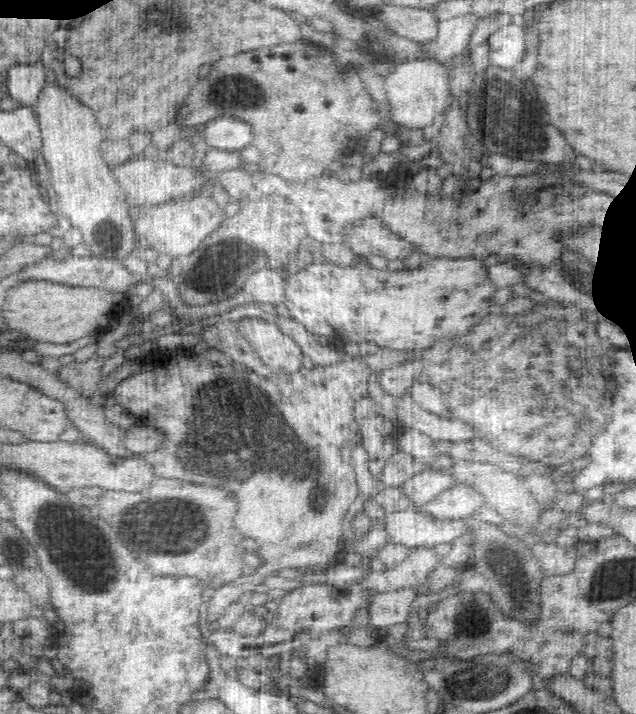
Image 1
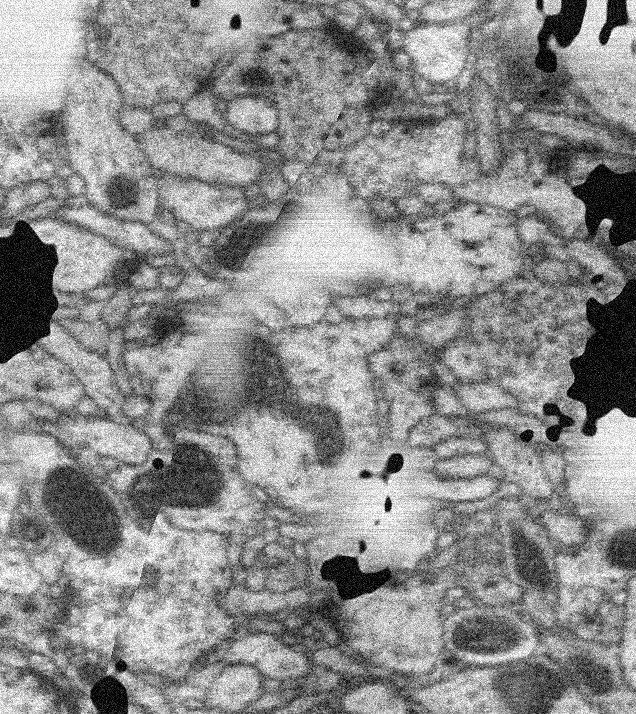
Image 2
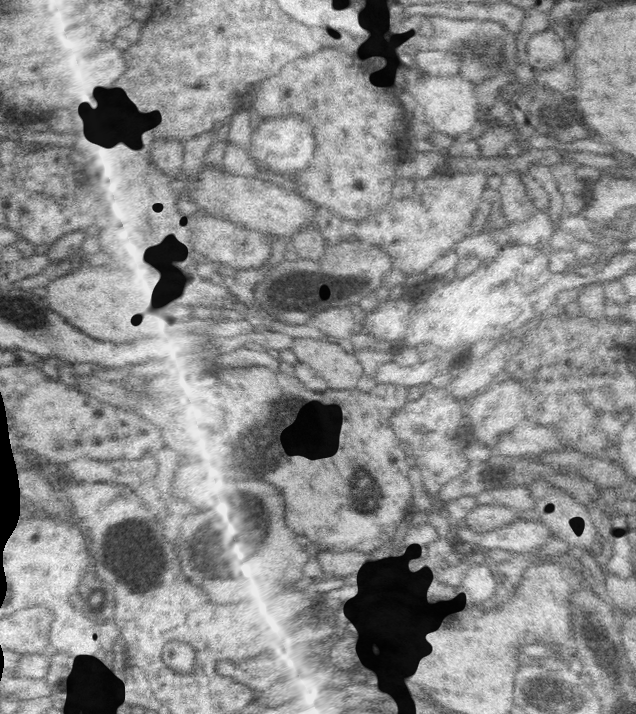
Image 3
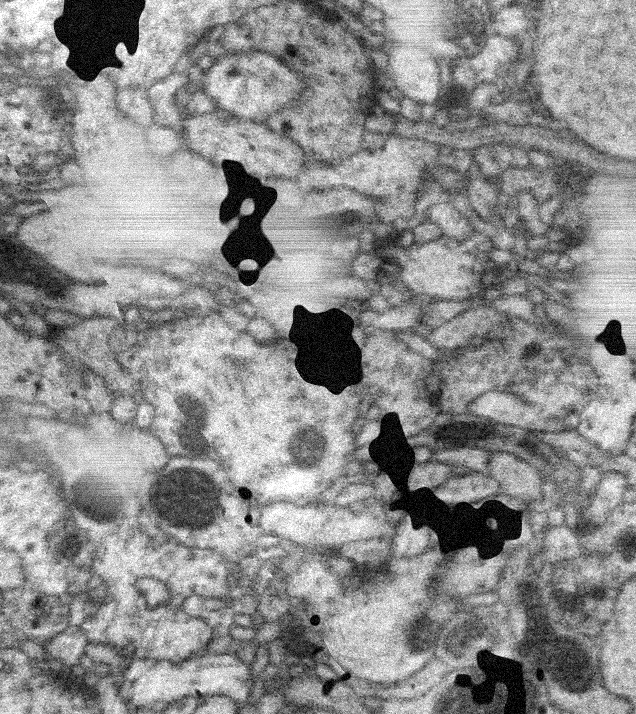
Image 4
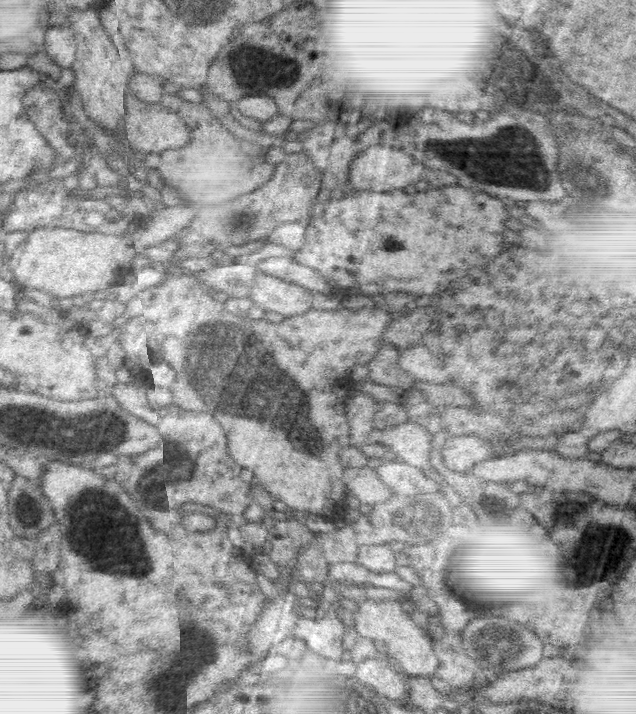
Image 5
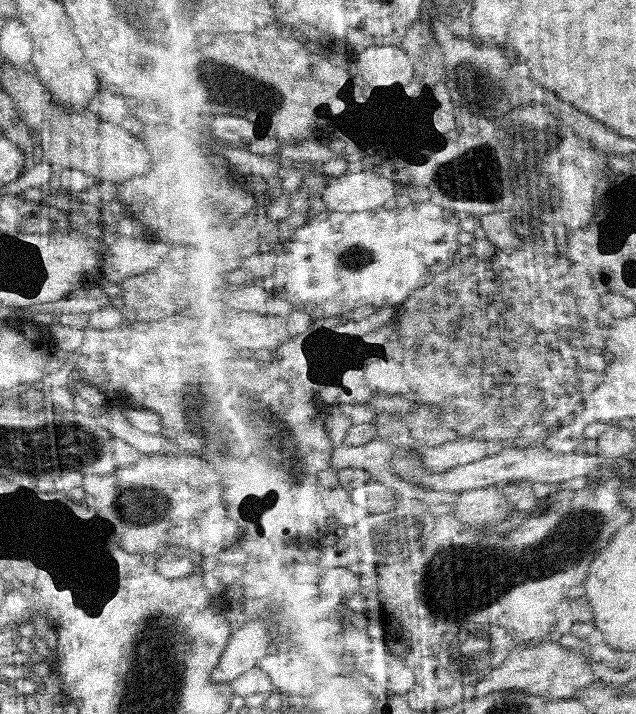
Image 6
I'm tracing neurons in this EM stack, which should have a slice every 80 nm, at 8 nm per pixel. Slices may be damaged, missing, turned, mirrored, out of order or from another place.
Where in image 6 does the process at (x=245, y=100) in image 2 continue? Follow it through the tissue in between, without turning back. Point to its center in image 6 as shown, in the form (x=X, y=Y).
(x=235, y=130)

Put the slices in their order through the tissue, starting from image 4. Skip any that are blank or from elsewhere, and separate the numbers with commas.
4, 3, 2, 1, 5, 6

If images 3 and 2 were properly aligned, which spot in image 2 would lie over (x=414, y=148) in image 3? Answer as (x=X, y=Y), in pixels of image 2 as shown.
(x=398, y=95)

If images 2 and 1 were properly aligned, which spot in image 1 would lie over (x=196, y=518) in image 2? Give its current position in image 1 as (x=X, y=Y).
(x=177, y=567)

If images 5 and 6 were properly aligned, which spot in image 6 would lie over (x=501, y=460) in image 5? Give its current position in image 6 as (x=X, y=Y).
(x=485, y=463)

